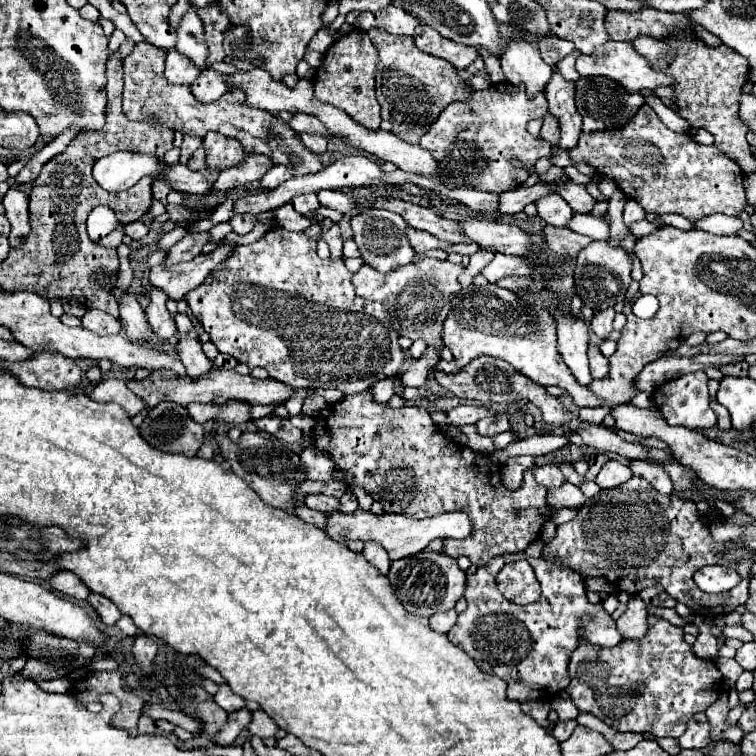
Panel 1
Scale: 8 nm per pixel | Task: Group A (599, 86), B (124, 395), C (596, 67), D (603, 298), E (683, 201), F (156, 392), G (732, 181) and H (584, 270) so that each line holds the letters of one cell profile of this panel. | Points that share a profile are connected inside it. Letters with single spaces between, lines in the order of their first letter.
A
B
C
D H
E G
F

